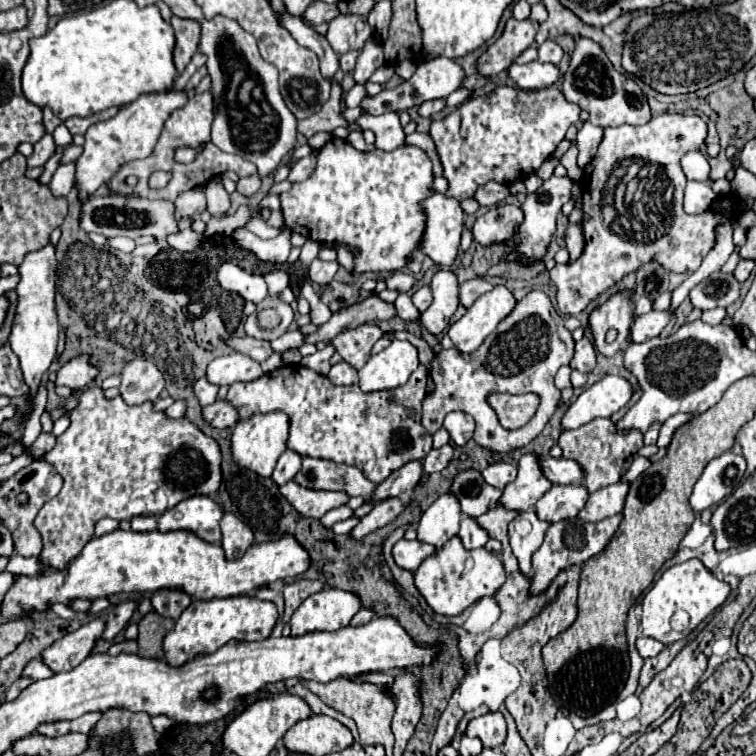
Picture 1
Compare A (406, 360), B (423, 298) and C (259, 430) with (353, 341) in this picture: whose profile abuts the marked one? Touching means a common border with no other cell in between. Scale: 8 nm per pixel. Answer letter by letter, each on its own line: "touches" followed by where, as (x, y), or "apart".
A: touches (365, 361)
B: apart
C: apart

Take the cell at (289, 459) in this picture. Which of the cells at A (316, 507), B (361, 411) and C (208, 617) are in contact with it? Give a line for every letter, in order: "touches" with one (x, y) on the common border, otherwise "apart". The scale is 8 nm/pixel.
A: touches (286, 482)
B: touches (295, 452)
C: apart

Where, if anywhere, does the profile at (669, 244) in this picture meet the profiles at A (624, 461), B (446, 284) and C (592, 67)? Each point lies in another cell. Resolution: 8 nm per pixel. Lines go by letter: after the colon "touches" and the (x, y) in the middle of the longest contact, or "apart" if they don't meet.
A: apart
B: apart
C: touches (629, 124)

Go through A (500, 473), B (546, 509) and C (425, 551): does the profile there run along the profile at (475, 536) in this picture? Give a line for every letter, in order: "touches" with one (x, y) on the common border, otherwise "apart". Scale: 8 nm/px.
A: apart
B: apart
C: apart

